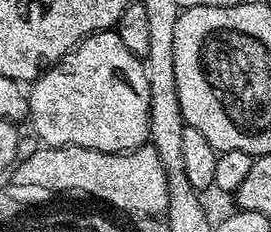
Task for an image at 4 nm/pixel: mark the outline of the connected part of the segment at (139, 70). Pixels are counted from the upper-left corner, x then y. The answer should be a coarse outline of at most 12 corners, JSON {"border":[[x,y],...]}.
{"border":[[92,33],[31,82],[45,146],[149,140],[144,62]]}

